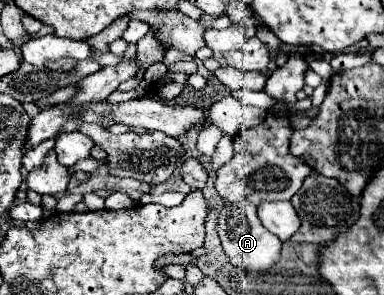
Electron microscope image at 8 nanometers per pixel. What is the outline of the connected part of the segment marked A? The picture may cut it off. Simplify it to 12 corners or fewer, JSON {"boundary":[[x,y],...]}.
{"boundary":[[223,203],[217,233],[237,267],[263,271],[281,259],[279,237],[257,205]]}

